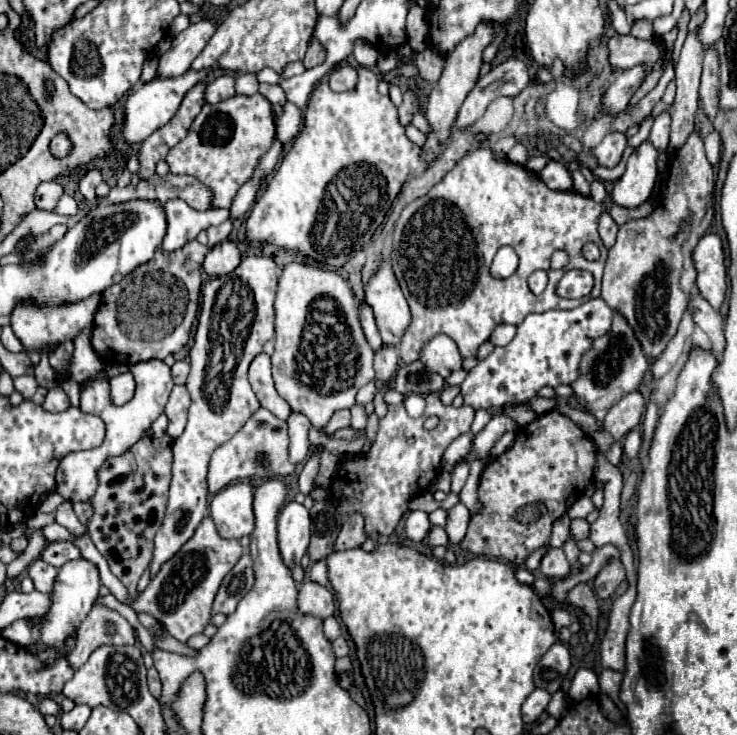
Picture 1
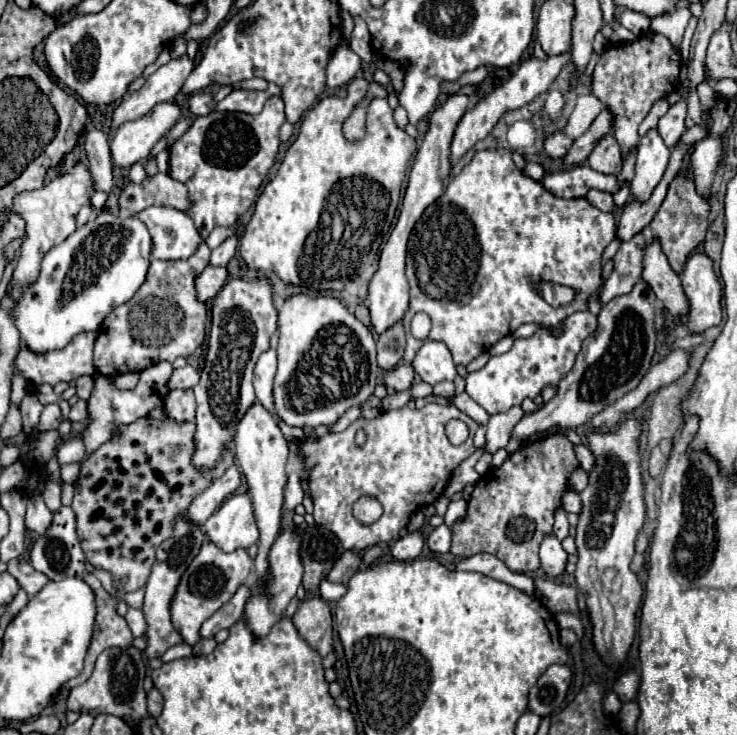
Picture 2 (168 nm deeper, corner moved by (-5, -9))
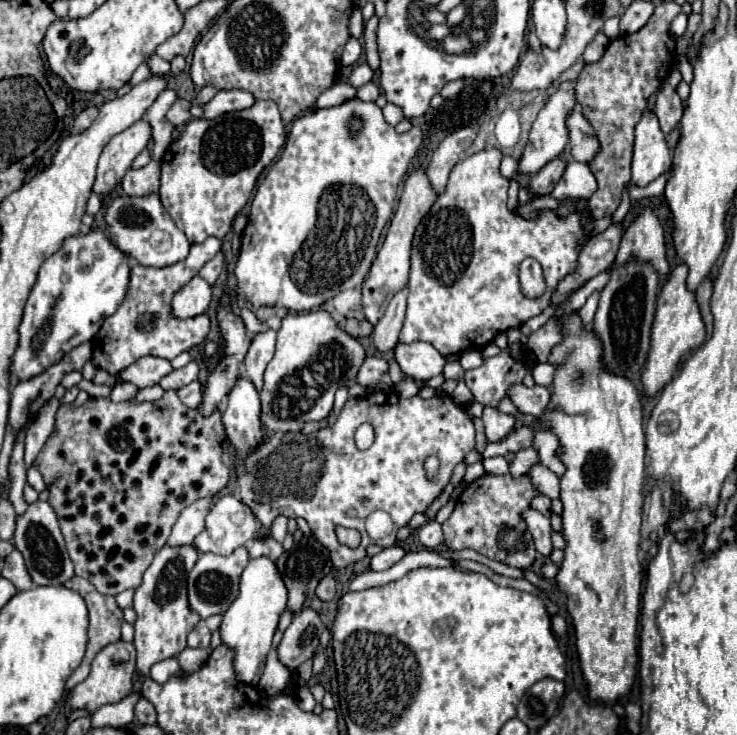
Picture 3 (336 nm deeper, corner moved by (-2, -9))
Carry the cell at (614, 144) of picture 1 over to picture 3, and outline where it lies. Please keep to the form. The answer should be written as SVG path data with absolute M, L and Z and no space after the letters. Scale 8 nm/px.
M576 106L570 112L566 128L568 128L568 148L570 148L570 154L574 156L574 160L590 162L594 158L594 154L600 150L600 144L594 136L592 126L584 118L580 106Z

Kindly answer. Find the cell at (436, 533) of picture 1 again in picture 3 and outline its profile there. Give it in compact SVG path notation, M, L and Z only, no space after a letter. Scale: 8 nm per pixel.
M436 520L426 522L426 524L420 528L418 536L420 536L420 542L422 542L426 548L436 548L436 546L440 546L440 544L444 542L442 526L440 526Z

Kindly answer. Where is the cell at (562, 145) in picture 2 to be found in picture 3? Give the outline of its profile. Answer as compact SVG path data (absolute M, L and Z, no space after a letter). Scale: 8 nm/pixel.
M564 82L560 84L560 88L556 90L554 96L548 98L548 102L544 104L544 108L540 110L536 122L532 124L532 130L530 130L530 138L528 138L528 144L522 152L522 158L518 162L518 172L520 174L536 174L540 168L544 168L548 162L556 160L562 150L566 148L568 144L568 130L566 130L566 118L568 114L572 112L576 104L576 98L574 98L574 84L572 82Z

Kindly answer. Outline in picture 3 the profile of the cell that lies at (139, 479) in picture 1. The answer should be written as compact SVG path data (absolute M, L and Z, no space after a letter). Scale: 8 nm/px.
M166 390L164 396L160 400L154 400L154 402L134 402L134 400L112 402L110 398L88 398L82 406L60 404L60 408L56 412L54 432L50 434L44 448L36 456L34 466L40 470L40 474L46 482L46 490L50 492L48 502L52 504L56 516L60 520L60 530L62 530L62 536L66 540L68 556L74 564L74 574L88 580L100 594L116 596L122 590L140 586L142 574L152 564L154 554L166 544L178 514L186 506L190 506L192 502L196 502L200 498L216 496L228 484L228 478L230 478L230 446L228 446L228 438L226 438L226 432L224 432L224 426L220 420L220 412L212 412L212 416L200 416L198 408L188 408L182 404L176 390Z

